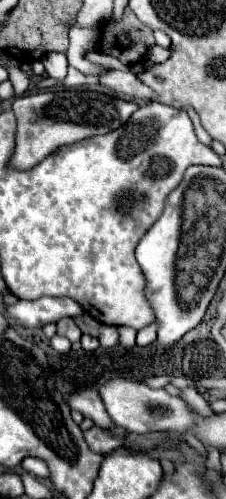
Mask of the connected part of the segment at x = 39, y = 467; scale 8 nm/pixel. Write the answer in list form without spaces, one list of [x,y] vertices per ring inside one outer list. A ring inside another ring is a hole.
[[[24,458],[22,464],[20,464],[20,468],[22,468],[26,474],[30,474],[30,476],[34,476],[34,478],[38,478],[38,480],[48,478],[48,466],[46,466],[42,460]]]

